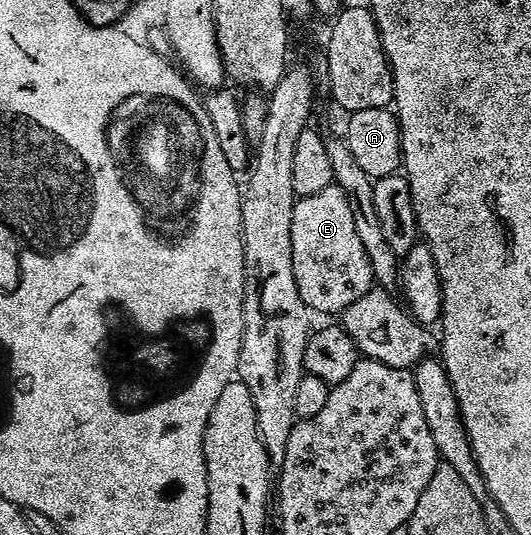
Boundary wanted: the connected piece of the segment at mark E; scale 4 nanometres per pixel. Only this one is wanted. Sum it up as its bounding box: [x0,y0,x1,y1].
[291,184,373,315]

